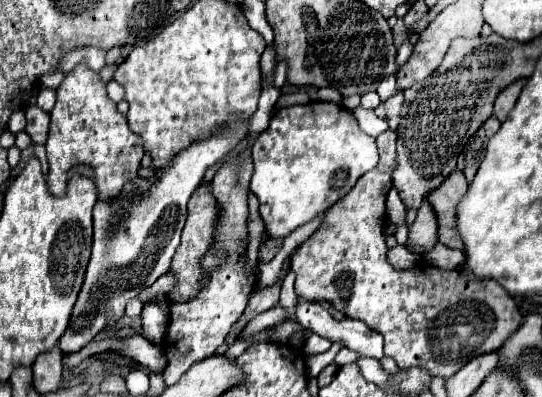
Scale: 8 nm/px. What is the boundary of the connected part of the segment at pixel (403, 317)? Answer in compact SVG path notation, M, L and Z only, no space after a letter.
M386 130L378 138L380 162L378 166L364 174L356 186L338 200L322 218L320 228L304 240L292 254L290 264L296 272L296 294L306 300L326 300L336 310L342 310L348 318L366 322L372 330L384 336L384 354L394 358L400 368L424 368L432 376L450 378L468 360L480 354L498 352L504 342L522 324L522 314L508 292L496 280L474 278L466 270L440 270L430 264L418 264L410 270L396 270L386 260L386 196L392 188L392 172L396 168L396 132Z

